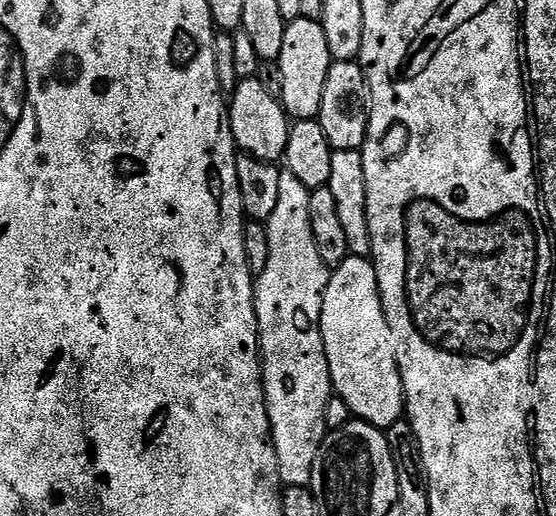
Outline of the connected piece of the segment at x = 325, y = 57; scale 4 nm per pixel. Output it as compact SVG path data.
M298 19L288 23L285 30L285 46L277 61L281 70L283 95L281 103L292 121L313 120L321 110L321 94L325 90L325 78L333 63L329 54L329 42L325 42L325 30L318 20Z

